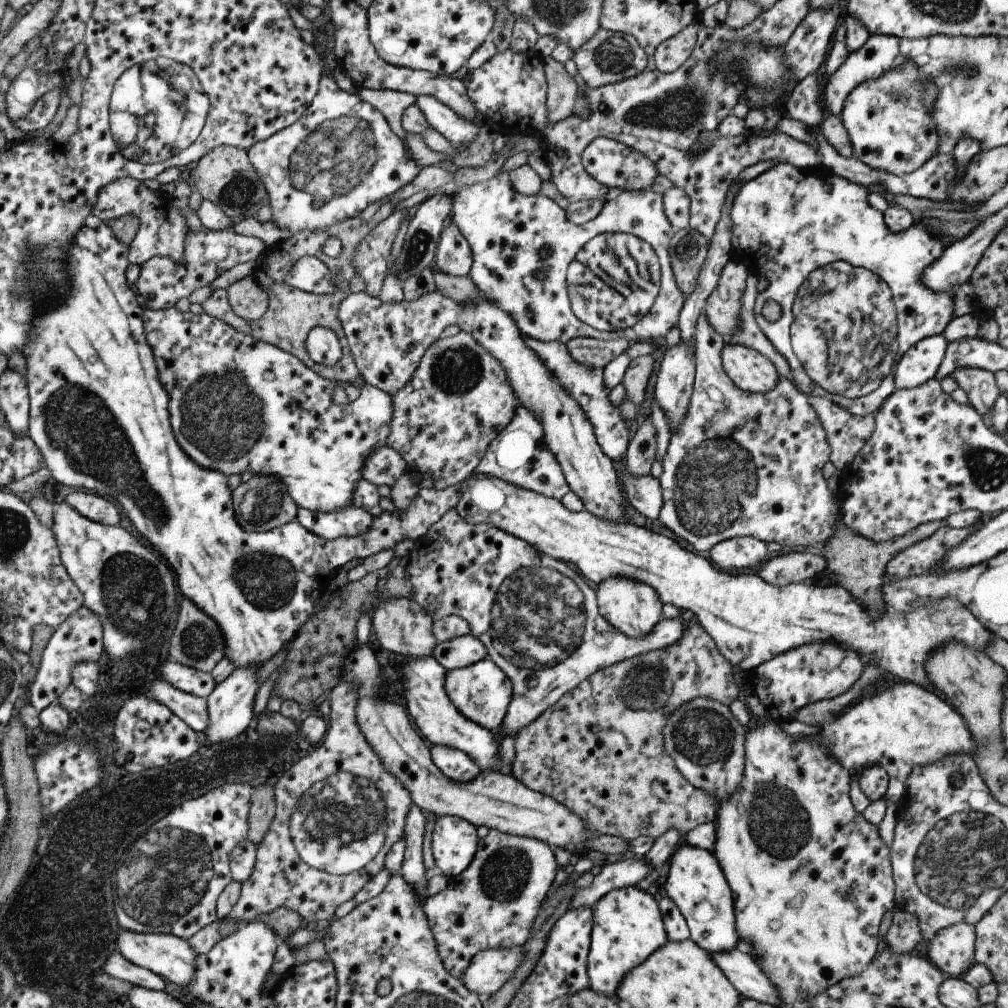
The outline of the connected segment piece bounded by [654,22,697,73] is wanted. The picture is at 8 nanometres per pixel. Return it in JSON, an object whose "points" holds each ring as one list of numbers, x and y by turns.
{"points":[[697,22,688,23,675,36,661,41,654,48,654,66,662,73,673,72,691,54,696,39]]}

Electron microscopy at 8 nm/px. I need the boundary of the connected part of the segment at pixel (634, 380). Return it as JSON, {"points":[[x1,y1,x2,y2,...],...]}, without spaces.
{"points":[[641,355,632,358,624,375,621,377,621,384,624,386,624,394,636,406,643,402,645,386,649,382,649,376,653,372,653,357]]}

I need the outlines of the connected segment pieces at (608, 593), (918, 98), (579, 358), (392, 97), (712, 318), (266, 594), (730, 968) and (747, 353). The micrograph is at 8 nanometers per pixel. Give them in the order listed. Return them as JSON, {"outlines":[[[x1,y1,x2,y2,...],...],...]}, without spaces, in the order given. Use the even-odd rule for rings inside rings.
{"outlines":[[[607,577,597,584,595,591,598,613,619,632,628,637,643,637,661,617,661,605,657,593,645,583,627,577]],[[913,63,897,65,876,79,854,86,843,101,837,117,845,127,853,156,870,169,895,175,917,170,938,152,939,137,932,120,937,94,931,81,922,81]],[[575,337,566,343,566,349,575,362,593,369,603,368,610,360,625,352,629,342,625,339,608,341,591,337]],[[360,88,356,92,361,100,375,107,383,116,389,128,404,142,406,133,401,126,403,111,414,104,412,94,394,90]],[[727,261,717,279,716,288,706,298,703,310,706,321,724,339,738,330,741,297,748,275,741,263]],[[91,212,84,218,79,229,73,235,72,243,64,250,64,271,68,277,68,296,59,304,53,305,53,308,46,308,39,317,32,318,32,329,28,332,28,341,22,348,22,354,25,358,24,379,28,383,28,425,27,434,37,446,42,456,42,461,49,472,53,482,71,486,71,488,87,488,93,493,97,492,101,496,109,496,117,500,121,506,123,514,127,516,129,522,135,528,136,536,143,540,156,553,159,552,170,570,175,574,176,590,180,594,187,596,189,600,199,609,202,610,209,618,215,621,224,640,223,654,225,658,235,669,245,667,259,667,275,656,279,650,283,650,287,642,291,642,297,634,299,628,313,613,313,604,316,601,317,592,323,592,327,584,341,569,343,564,347,564,353,558,367,558,372,554,377,554,379,550,389,550,394,548,395,544,401,540,416,540,425,534,425,531,434,522,437,522,450,508,454,508,459,498,459,486,451,485,444,489,424,488,419,489,409,506,404,511,395,509,392,512,381,511,377,516,371,519,370,527,361,534,342,536,333,540,325,540,319,535,315,536,312,532,305,530,297,521,285,523,284,525,272,528,271,530,252,533,243,530,235,520,232,513,232,502,230,490,227,488,227,477,220,472,207,470,193,464,177,446,174,439,168,415,168,394,163,390,158,379,158,372,155,361,152,357,151,347,147,344,145,331,142,327,142,314,144,309,137,303,137,296,131,290,126,281,125,271,130,263,126,257,128,245,122,243,118,238,113,236,107,223,103,222]],[[733,947,722,953,711,953,709,956,741,997,773,1006,780,1003,776,988,749,953,741,953]],[[724,343,720,359,727,378,746,393,763,394,777,384,775,366,755,349,739,343]]]}

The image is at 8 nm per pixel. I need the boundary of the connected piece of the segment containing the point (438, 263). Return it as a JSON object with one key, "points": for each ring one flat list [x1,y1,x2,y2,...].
{"points":[[447,221,439,235,432,268,454,277,467,277,472,263,472,254,460,230]]}

